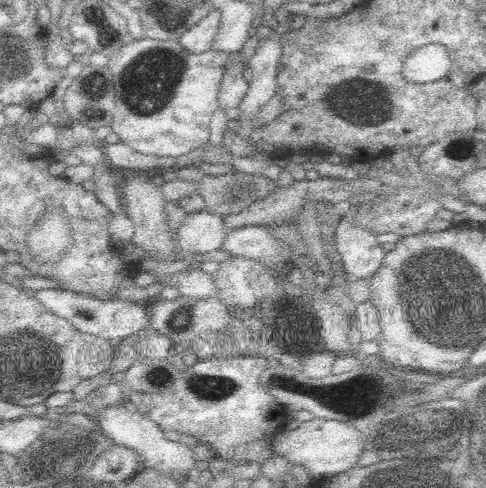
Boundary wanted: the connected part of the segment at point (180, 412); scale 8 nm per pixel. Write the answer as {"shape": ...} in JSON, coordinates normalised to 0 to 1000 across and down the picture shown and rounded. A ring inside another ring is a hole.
{"shape":[[[481,727],[477,732],[428,730],[407,734],[395,750],[377,754],[379,770],[358,783],[356,791],[337,803],[272,801],[265,822],[282,840],[313,852],[313,861],[329,873],[331,881],[346,885],[403,885],[412,902],[428,902],[436,918],[444,918],[449,939],[473,939],[506,904],[551,900],[586,869],[593,857],[580,830],[564,820],[553,805],[547,807],[543,828],[543,793],[533,785],[539,762],[551,754],[556,740],[543,732]]]}

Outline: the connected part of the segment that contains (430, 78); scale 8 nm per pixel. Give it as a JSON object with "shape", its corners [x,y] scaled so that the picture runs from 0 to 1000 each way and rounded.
{"shape":[[[885,90],[856,98],[840,115],[827,156],[840,168],[893,168],[909,160],[922,143],[926,143],[926,123],[914,94]]]}

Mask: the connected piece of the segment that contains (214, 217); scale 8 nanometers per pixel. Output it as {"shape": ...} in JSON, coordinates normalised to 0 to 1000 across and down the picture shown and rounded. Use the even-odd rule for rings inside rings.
{"shape":[[[426,432],[385,439],[362,473],[362,496],[377,525],[403,533],[422,516],[453,512],[469,469],[457,443]]]}

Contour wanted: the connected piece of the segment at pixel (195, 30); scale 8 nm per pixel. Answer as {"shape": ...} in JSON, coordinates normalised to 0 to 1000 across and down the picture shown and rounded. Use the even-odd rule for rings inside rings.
{"shape":[[[444,16],[418,33],[395,57],[372,70],[368,88],[395,111],[416,111],[416,107],[436,100],[436,84],[442,76],[455,29]]]}

